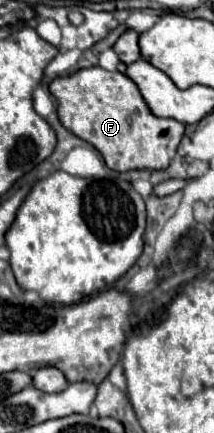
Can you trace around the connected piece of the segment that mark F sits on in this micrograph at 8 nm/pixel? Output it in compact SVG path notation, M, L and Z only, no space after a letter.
M100 66L82 68L52 80L50 94L58 100L58 118L62 126L90 142L102 154L106 166L116 172L136 168L164 170L184 136L184 124L154 116L140 96L138 86L118 70L108 72Z

